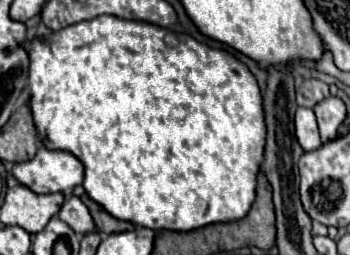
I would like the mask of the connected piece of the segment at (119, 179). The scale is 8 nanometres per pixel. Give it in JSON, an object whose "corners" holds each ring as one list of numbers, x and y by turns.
{"corners":[[98,16,94,20,84,20,66,26,46,38,34,38,30,42,24,42,22,48,30,58,28,90,30,90,30,112,34,116,36,132,48,150,66,150,84,164,86,194,118,220,128,220,132,224,140,224,152,230,180,230,180,232,202,228,212,222,240,220,242,216,246,216,246,212,254,202,258,164,264,156,266,126,262,112,262,96,256,78,242,62,238,62,224,50,208,48,206,44,196,42,188,34,180,34,178,46,168,46,164,42,164,36,166,30,154,24,120,20,116,16]]}

